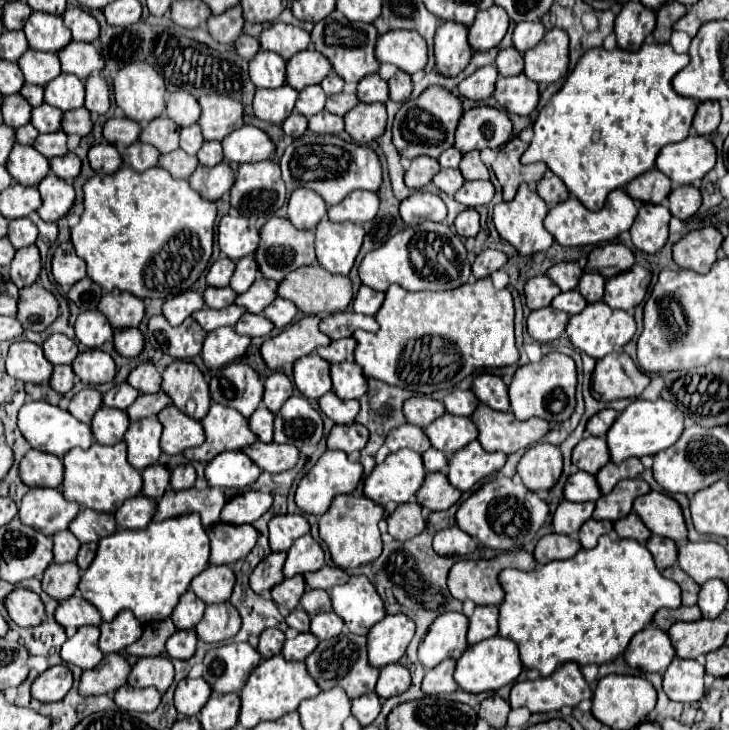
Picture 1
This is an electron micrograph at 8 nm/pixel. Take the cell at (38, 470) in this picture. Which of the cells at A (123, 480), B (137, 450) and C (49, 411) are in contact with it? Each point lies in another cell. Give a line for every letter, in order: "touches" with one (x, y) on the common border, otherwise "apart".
A: touches (63, 472)
B: apart
C: touches (46, 452)

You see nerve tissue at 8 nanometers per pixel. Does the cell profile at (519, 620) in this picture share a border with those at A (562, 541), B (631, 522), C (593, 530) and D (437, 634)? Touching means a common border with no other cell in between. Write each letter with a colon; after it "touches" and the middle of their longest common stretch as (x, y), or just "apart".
A: touches (559, 559)
B: touches (628, 538)
C: touches (597, 541)
D: apart

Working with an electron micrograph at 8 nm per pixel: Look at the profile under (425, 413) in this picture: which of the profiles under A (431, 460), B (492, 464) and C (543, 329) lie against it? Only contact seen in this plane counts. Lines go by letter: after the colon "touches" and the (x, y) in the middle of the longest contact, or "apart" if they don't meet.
A: apart
B: apart
C: apart

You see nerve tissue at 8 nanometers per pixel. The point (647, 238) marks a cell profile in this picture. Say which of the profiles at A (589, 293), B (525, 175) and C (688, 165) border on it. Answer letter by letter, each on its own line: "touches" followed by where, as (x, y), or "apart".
A: apart
B: apart
C: apart

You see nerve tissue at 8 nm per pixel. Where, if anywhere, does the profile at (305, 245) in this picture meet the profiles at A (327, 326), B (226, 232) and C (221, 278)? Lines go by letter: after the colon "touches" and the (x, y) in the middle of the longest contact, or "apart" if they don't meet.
A: apart
B: touches (258, 240)
C: apart

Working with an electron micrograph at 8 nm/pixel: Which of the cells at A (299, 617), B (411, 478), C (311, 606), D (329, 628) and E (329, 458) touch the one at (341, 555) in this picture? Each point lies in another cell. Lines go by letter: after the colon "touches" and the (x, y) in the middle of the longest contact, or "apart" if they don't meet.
A: apart
B: touches (373, 501)
C: apart
D: apart
E: touches (333, 498)

